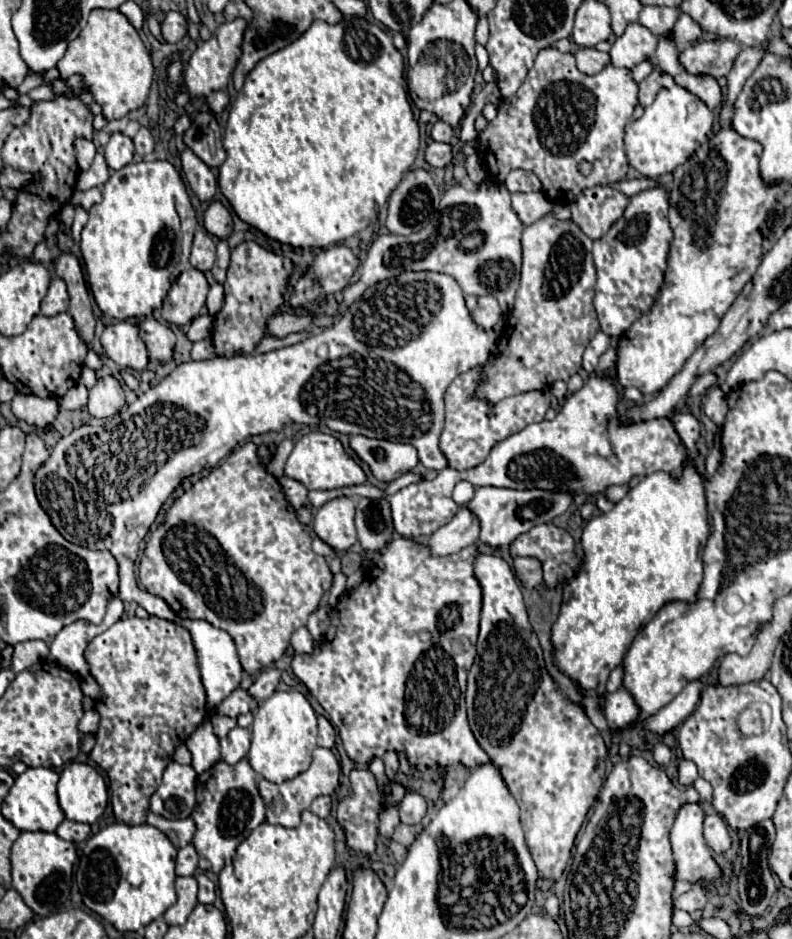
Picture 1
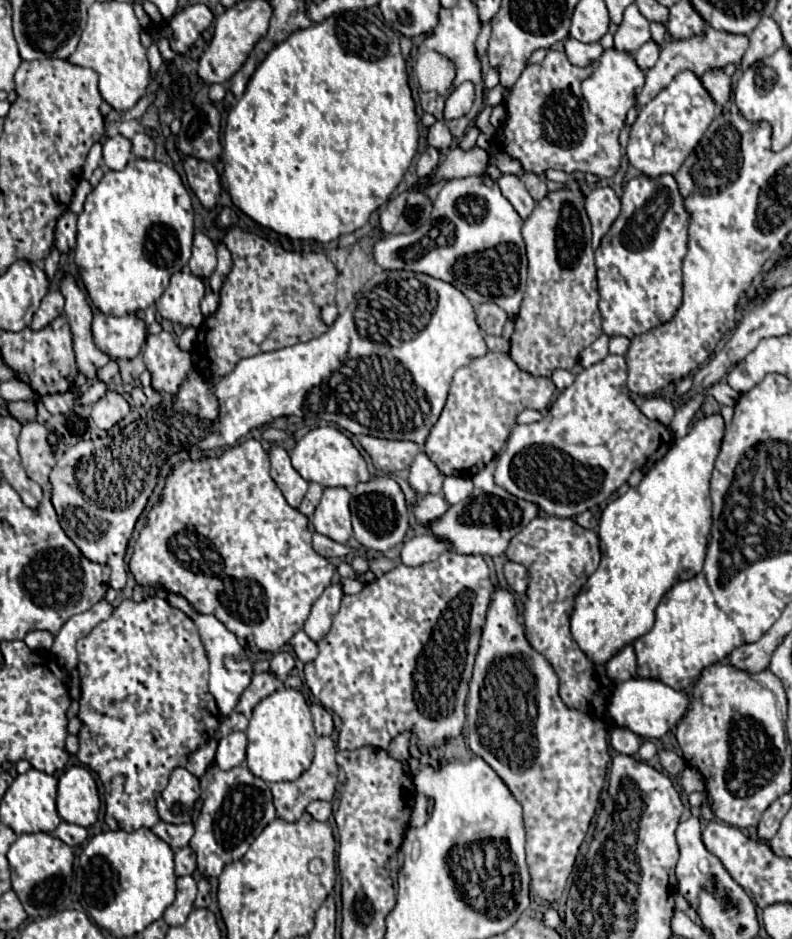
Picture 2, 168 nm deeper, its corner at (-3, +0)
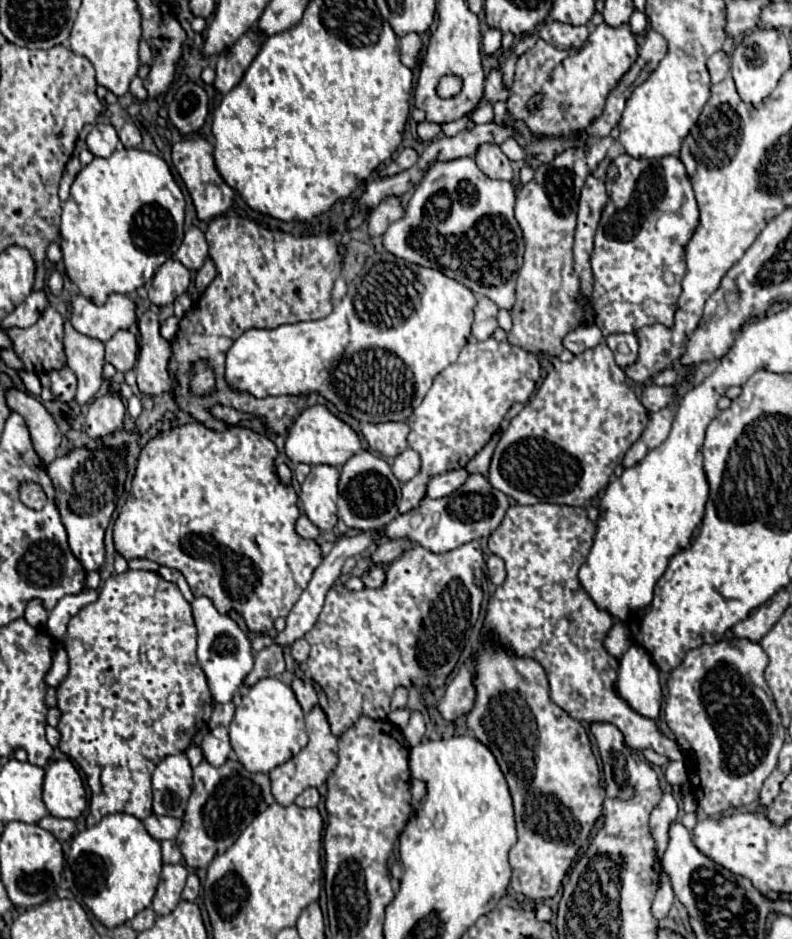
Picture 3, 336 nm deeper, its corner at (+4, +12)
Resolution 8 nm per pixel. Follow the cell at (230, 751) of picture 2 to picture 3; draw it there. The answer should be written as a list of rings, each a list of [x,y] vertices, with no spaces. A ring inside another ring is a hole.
[[[219,726],[213,732],[209,732],[201,742],[201,750],[207,762],[211,762],[213,766],[221,766],[231,754],[229,730],[225,726]]]

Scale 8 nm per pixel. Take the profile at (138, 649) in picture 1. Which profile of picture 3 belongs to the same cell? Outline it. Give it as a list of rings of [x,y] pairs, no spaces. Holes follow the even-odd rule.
[[[129,570],[125,574],[113,574],[103,584],[103,588],[99,590],[97,602],[85,606],[77,616],[71,618],[71,622],[67,626],[65,650],[69,654],[69,674],[61,682],[61,686],[57,688],[57,698],[59,698],[57,708],[61,710],[61,720],[57,724],[57,730],[61,732],[59,750],[63,754],[67,754],[71,760],[75,760],[77,764],[95,764],[99,768],[101,788],[103,788],[105,796],[109,800],[113,800],[113,804],[117,804],[117,810],[133,814],[139,820],[145,820],[147,816],[153,814],[151,812],[151,774],[153,774],[155,766],[169,754],[185,752],[185,748],[189,748],[189,744],[193,742],[193,736],[207,726],[207,722],[211,718],[211,712],[213,712],[213,698],[211,698],[211,692],[209,692],[209,686],[207,686],[207,678],[205,678],[205,674],[203,674],[203,670],[201,670],[201,666],[197,662],[197,656],[195,656],[197,630],[195,630],[195,624],[193,624],[191,606],[181,596],[181,592],[179,592],[179,588],[175,584],[165,582],[155,572]]]

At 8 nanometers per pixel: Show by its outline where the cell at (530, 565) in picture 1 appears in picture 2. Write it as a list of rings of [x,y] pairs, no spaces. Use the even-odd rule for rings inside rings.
[[[506,562],[504,564],[504,578],[508,582],[508,588],[516,594],[524,594],[528,588],[528,572],[522,564]]]

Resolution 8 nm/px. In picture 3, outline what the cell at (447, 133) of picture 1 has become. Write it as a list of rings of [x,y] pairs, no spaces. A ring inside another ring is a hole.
[[[419,122],[419,126],[417,126],[417,134],[419,134],[419,138],[423,140],[423,142],[431,142],[433,138],[437,138],[439,134],[441,134],[441,126],[439,124],[435,124],[435,122]]]

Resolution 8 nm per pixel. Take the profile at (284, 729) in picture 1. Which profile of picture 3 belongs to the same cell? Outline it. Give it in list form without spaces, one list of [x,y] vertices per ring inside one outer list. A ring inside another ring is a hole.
[[[263,678],[251,686],[237,706],[235,718],[229,726],[229,736],[239,762],[253,774],[271,772],[275,766],[285,764],[289,758],[299,754],[307,744],[307,732],[303,710],[291,686],[277,678]]]

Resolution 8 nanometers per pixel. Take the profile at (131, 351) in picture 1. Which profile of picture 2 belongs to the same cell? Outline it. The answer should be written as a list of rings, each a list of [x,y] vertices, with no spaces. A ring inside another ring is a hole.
[[[98,312],[92,320],[92,336],[94,344],[112,360],[134,358],[146,342],[146,324],[136,314],[116,318]]]

